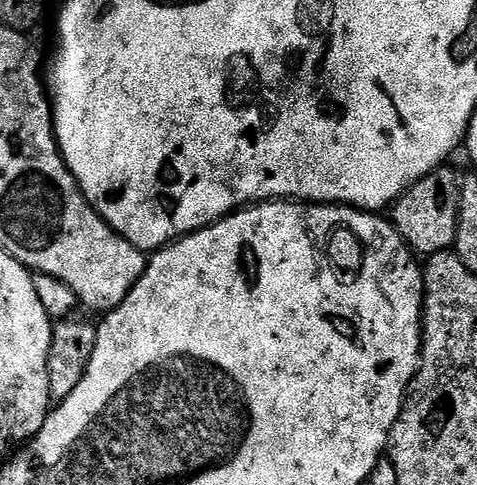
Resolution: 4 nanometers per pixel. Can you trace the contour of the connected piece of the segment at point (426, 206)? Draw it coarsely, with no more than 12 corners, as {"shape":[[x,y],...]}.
{"shape":[[440,167],[393,206],[416,254],[455,244],[461,177]]}

